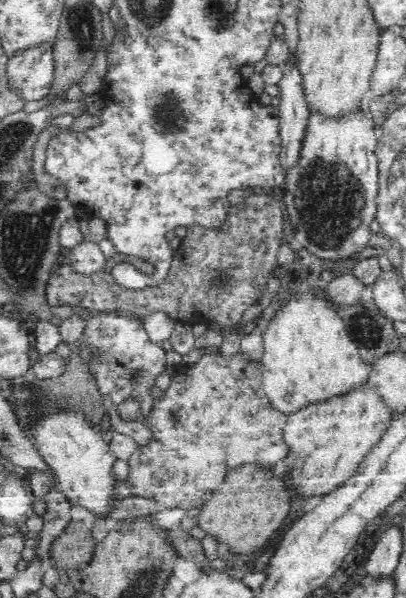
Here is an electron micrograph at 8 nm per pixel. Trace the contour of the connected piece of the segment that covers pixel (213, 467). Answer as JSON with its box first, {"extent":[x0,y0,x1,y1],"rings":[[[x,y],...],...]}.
{"extent":[125,352,290,511],"rings":[[[243,352],[234,354],[232,358],[224,358],[222,354],[213,353],[204,355],[200,358],[200,361],[192,366],[178,366],[175,369],[175,373],[171,377],[171,383],[167,390],[164,390],[164,394],[160,396],[159,400],[155,400],[150,414],[145,417],[144,425],[146,429],[150,431],[149,441],[145,445],[137,445],[135,451],[130,455],[127,460],[127,477],[125,485],[132,496],[140,496],[147,498],[148,500],[154,500],[160,505],[161,508],[182,508],[185,511],[190,508],[197,508],[202,506],[206,502],[206,492],[208,490],[216,490],[218,484],[224,482],[224,478],[228,476],[230,470],[238,468],[240,464],[246,464],[246,462],[258,462],[258,464],[276,464],[280,460],[284,460],[288,454],[290,454],[290,445],[284,441],[284,428],[286,422],[288,422],[289,414],[276,409],[274,405],[268,399],[266,391],[264,391],[264,385],[262,382],[262,364],[261,360],[249,360],[249,356],[245,356]]]}

